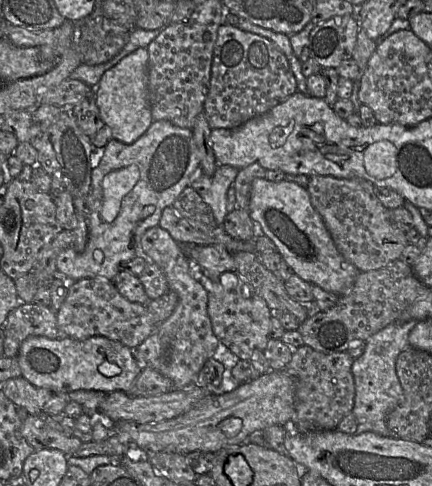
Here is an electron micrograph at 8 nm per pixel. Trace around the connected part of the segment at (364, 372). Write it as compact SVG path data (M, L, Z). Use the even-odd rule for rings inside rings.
M416 320L394 322L376 332L368 340L364 353L354 359L352 374L355 383L355 400L352 413L357 420L355 434L374 432L381 436L390 435L387 426L387 415L402 403L404 391L396 373L396 359L409 345L409 333Z

